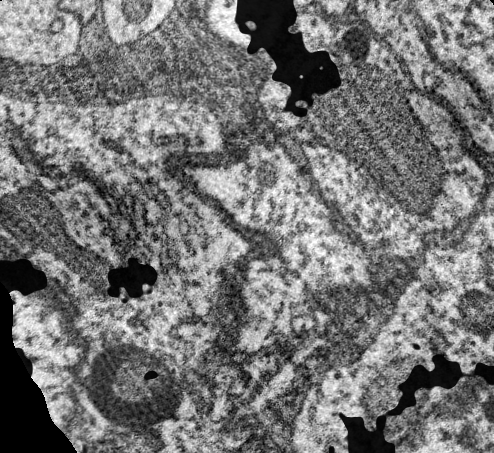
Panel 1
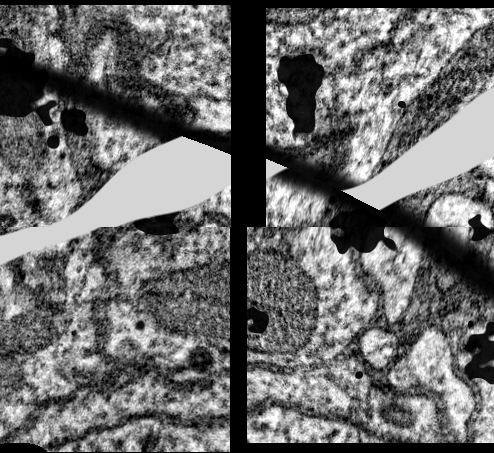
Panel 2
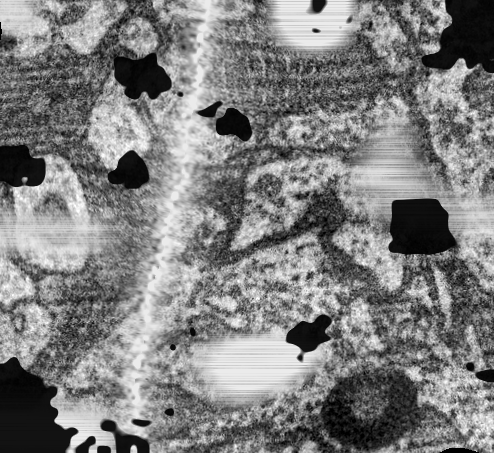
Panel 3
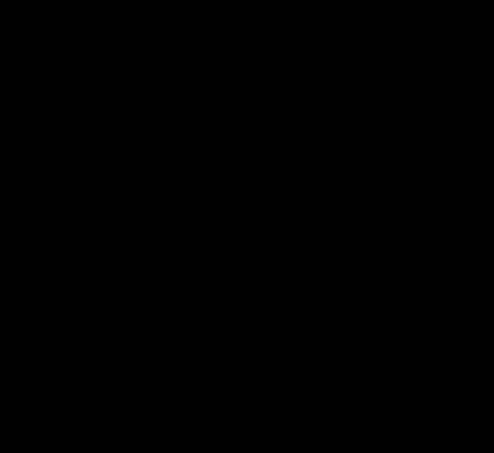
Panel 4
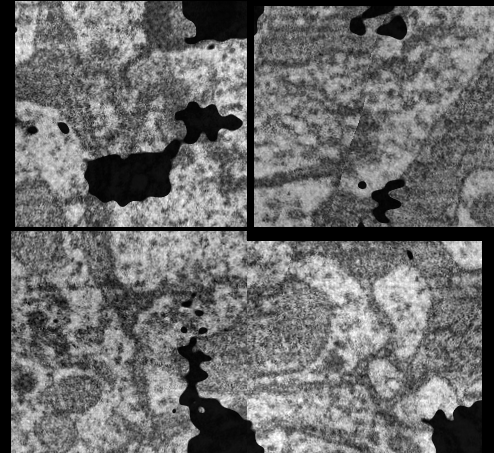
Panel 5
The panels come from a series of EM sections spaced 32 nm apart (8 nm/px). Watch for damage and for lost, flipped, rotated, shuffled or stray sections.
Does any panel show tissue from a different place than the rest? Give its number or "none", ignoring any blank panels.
none

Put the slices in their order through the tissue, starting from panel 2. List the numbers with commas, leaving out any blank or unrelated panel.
2, 5, 1, 3

